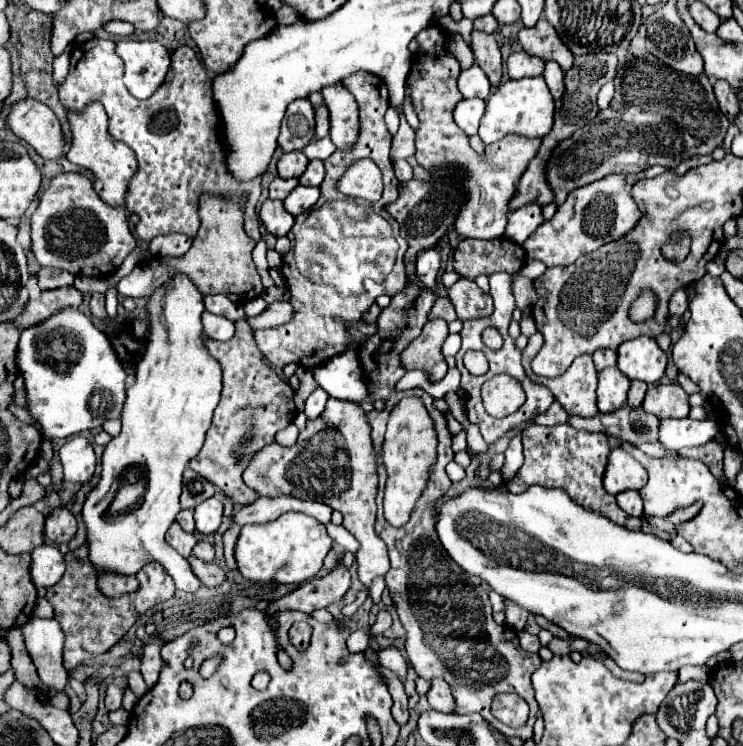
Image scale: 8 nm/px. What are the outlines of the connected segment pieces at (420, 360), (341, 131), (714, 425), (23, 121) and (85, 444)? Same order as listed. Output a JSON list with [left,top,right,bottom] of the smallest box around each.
[[401,320,447,382],[321,84,359,148],[659,418,719,450],[7,98,65,160],[59,436,95,484]]

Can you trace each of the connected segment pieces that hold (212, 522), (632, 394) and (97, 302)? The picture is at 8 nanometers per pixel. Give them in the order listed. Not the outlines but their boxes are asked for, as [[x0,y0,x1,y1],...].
[[195,496,223,534],[627,380,647,408],[89,294,107,320]]

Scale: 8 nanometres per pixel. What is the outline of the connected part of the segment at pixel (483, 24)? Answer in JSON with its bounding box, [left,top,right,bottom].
[475,14,499,34]

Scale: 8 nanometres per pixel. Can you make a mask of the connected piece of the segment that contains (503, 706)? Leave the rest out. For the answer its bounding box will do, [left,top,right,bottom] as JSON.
[491,692,529,728]

